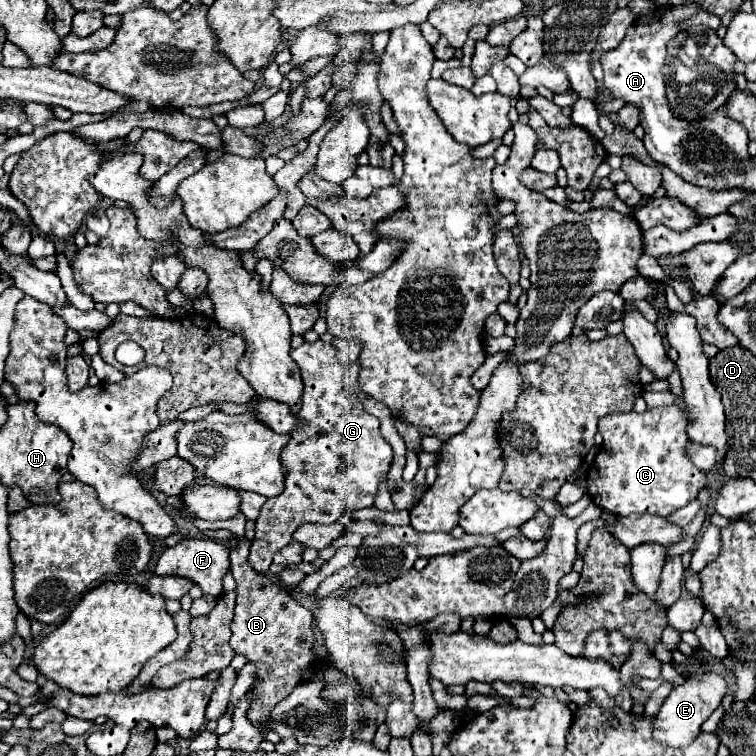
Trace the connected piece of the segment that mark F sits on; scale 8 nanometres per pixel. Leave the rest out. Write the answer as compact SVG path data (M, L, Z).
M188 538L172 548L168 548L158 564L156 564L156 574L176 574L176 576L184 576L184 578L190 578L192 582L196 582L204 594L210 594L210 596L220 596L222 594L222 576L228 572L230 568L230 560L228 560L228 550L214 542L214 540L196 540L196 538Z

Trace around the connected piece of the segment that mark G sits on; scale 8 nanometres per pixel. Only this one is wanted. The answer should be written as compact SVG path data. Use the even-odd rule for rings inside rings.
M322 340L304 342L290 356L302 372L304 394L298 416L306 424L290 432L292 440L282 450L282 464L286 466L284 492L268 498L256 520L256 538L248 562L258 574L268 572L274 552L292 540L300 524L332 524L348 510L372 506L378 482L392 464L392 448L380 436L378 420L364 410L360 398L342 390L346 366L338 360L336 346Z

